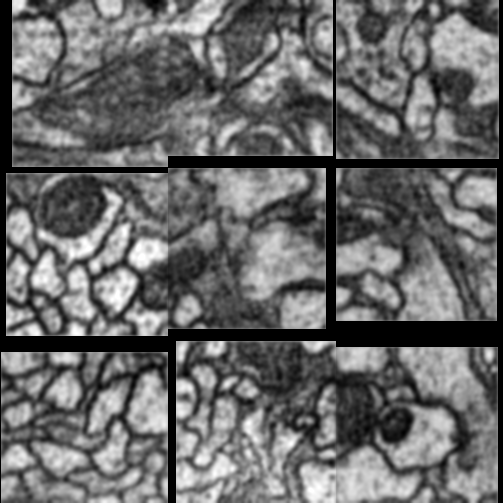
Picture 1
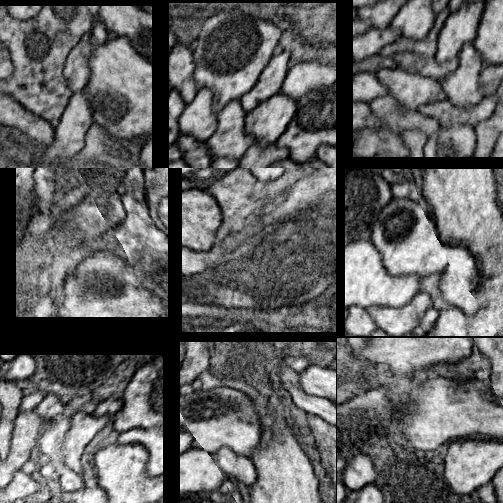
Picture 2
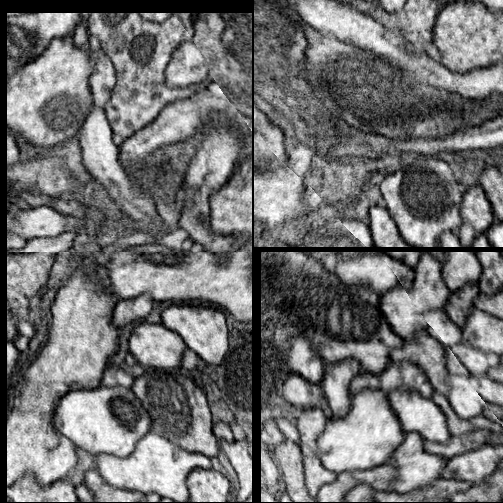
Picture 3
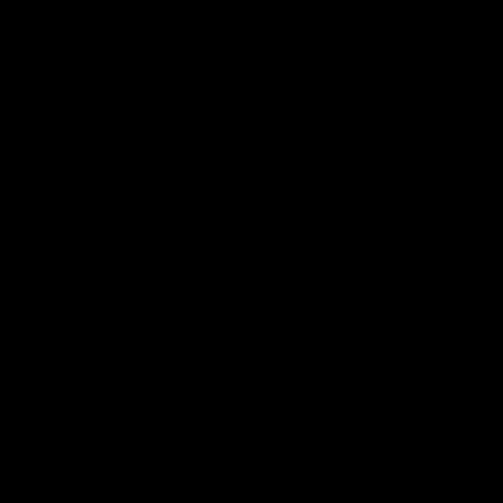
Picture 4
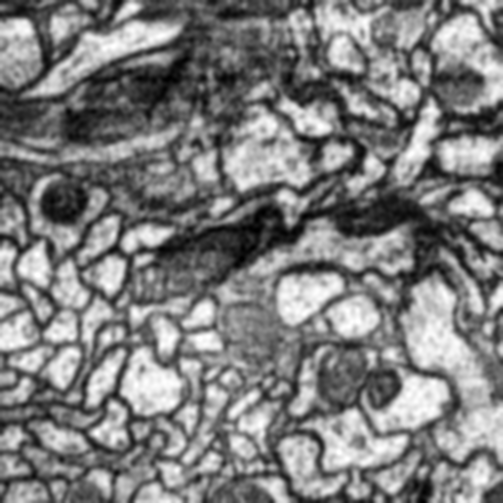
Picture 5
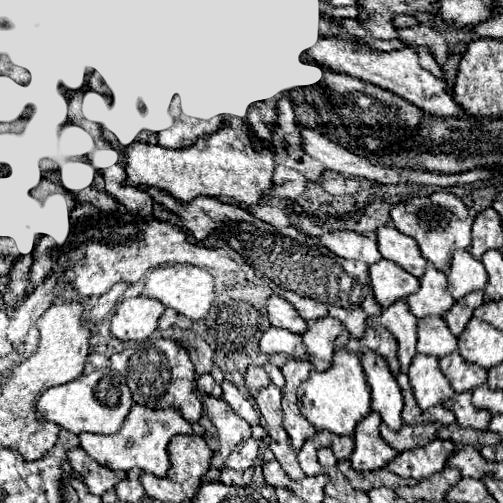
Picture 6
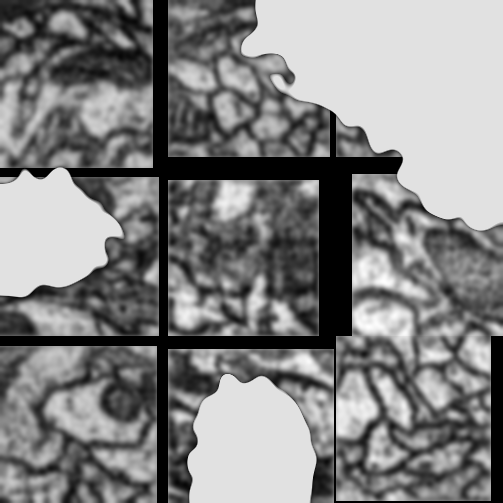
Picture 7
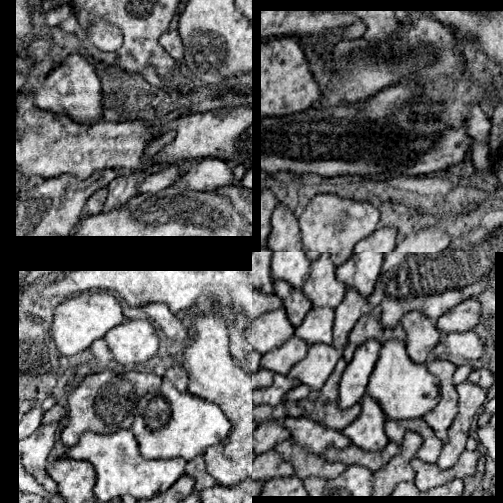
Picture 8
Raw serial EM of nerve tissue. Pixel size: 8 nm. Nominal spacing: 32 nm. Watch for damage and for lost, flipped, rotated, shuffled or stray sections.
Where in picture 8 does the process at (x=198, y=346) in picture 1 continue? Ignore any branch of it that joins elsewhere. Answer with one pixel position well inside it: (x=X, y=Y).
(x=469, y=344)

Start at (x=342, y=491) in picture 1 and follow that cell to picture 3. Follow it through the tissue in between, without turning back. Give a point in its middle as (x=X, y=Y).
(x=160, y=466)

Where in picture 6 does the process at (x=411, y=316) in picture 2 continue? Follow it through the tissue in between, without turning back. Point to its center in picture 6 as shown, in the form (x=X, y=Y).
(x=98, y=479)

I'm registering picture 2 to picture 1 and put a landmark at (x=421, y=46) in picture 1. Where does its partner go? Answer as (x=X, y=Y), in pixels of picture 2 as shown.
(x=84, y=68)

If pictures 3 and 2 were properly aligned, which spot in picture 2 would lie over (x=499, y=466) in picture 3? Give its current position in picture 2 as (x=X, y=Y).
(x=387, y=88)

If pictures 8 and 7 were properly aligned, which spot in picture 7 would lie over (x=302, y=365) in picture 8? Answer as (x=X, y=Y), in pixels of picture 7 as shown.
(x=450, y=387)

